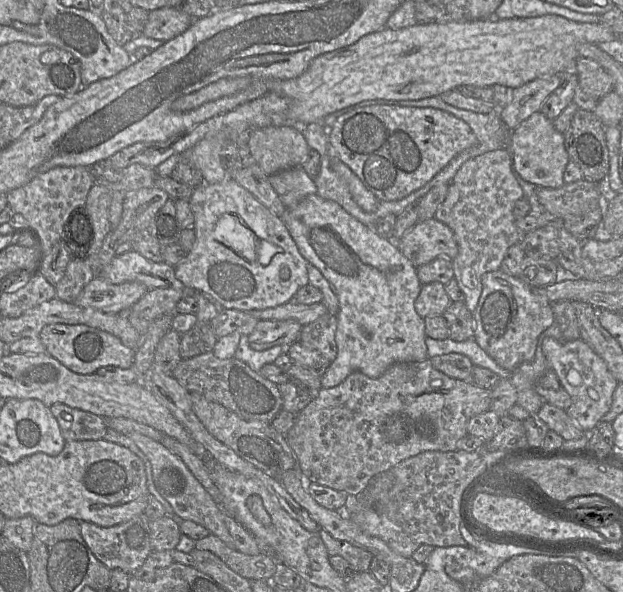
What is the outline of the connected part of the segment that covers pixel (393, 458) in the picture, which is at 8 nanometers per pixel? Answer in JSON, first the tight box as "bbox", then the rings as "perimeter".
{"bbox":[286,358,491,496],"perimeter":[[[430,358],[395,363],[376,378],[353,371],[337,386],[322,387],[318,395],[297,414],[286,439],[306,482],[356,496],[364,491],[374,476],[390,470],[407,458],[428,450],[458,450],[457,442],[467,434],[469,420],[490,410],[490,404],[491,390],[479,387],[470,380],[447,376],[433,367]]]}

